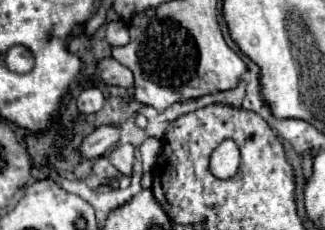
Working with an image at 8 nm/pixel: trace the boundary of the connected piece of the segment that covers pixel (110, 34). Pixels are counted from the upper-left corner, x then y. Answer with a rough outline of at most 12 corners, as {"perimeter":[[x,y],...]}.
{"perimeter":[[124,21],[106,27],[106,39],[112,47],[130,43],[130,31]]}

